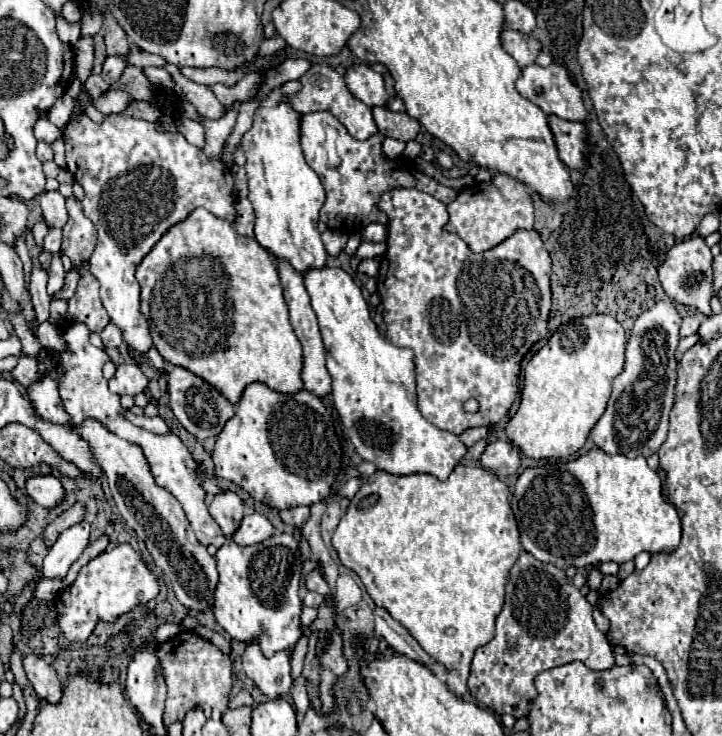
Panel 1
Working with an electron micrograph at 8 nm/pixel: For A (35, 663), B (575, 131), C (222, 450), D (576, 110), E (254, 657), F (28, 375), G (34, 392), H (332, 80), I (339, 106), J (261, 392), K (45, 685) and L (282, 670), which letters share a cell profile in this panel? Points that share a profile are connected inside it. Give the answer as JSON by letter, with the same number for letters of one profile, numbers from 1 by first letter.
{"A":1,"B":2,"C":3,"D":4,"E":5,"F":6,"G":7,"H":8,"I":8,"J":3,"K":1,"L":5}

